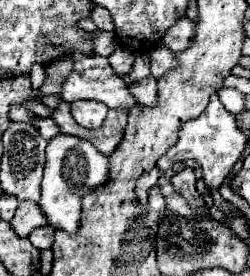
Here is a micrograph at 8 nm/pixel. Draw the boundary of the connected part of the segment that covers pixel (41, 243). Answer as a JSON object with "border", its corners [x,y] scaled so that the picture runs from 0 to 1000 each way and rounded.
{"border":[[[180,815],[180,822],[156,822],[156,830],[140,830],[124,851],[116,851],[116,873],[132,880],[132,895],[148,895],[156,909],[172,909],[172,902],[204,902],[204,888],[212,888],[212,822],[196,822],[196,815]]]}

